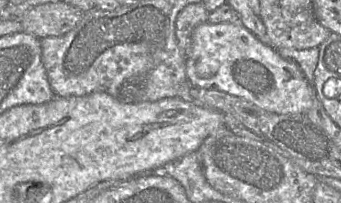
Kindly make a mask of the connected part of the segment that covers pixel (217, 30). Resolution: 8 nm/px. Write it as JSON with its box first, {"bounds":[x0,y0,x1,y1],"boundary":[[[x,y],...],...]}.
{"bounds":[185,22,315,115],"boundary":[[[241,22],[198,25],[192,33],[185,72],[194,86],[223,91],[279,115],[306,114],[315,97],[312,83],[298,65],[261,42]]]}

